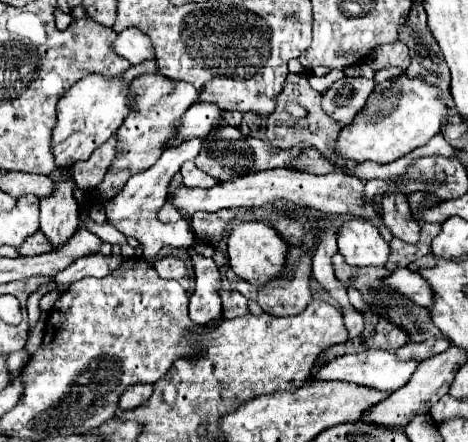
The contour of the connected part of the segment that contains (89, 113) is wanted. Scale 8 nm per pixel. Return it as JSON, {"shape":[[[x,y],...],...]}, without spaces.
{"shape":[[[88,75],[72,85],[58,101],[56,125],[52,129],[52,153],[56,167],[70,167],[78,161],[86,161],[94,149],[110,139],[126,115],[130,113],[130,89],[122,87],[122,77]]]}

